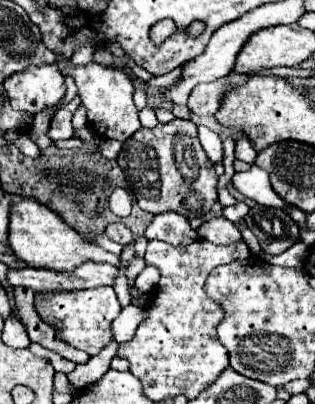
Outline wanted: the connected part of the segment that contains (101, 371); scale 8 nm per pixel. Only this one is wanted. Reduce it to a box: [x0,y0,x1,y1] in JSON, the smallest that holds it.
[68,340,118,388]

